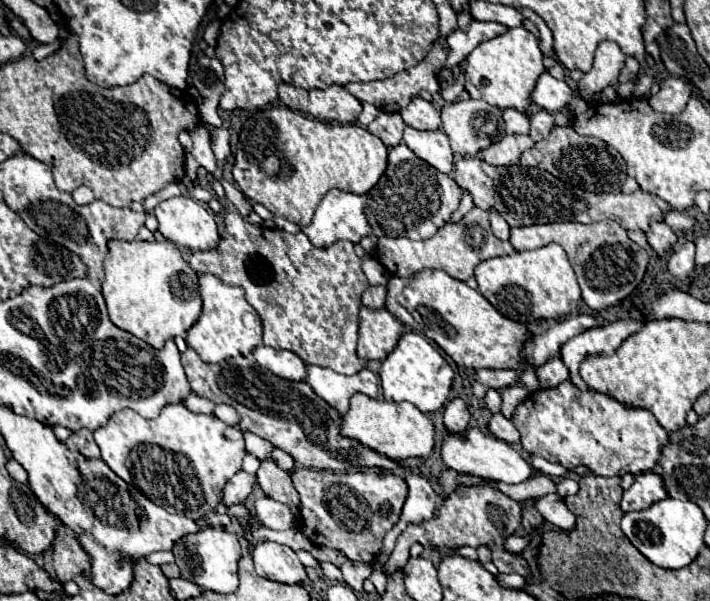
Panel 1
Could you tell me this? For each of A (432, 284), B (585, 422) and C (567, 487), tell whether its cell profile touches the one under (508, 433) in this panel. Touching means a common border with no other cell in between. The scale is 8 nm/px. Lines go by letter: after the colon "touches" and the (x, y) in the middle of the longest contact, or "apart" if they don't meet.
A: apart
B: touches (516, 428)
C: apart

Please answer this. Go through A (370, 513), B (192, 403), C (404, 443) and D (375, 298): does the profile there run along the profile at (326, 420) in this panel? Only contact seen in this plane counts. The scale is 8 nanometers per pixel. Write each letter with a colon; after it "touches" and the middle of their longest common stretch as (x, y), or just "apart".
A: touches (326, 469)
B: touches (203, 397)
C: touches (363, 444)
D: apart

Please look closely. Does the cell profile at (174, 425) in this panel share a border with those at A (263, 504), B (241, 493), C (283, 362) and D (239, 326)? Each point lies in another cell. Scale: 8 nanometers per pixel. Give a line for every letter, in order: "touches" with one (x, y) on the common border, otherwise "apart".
A: apart
B: touches (226, 483)
C: apart
D: apart

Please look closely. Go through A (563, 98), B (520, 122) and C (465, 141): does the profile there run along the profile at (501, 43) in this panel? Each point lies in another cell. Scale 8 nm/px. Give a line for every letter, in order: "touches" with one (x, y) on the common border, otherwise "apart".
A: touches (534, 87)
B: touches (517, 110)
C: touches (485, 101)

